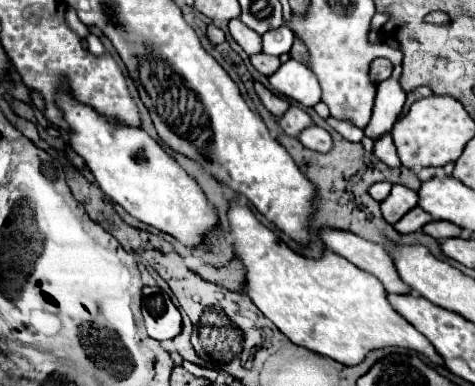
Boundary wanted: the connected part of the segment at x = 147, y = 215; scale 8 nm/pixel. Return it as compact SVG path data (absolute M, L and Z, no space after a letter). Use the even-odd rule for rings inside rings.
M69 93L57 95L57 101L63 109L65 121L73 129L71 147L85 159L97 185L111 197L111 201L145 225L175 237L189 249L205 245L207 233L219 225L217 211L207 201L197 181L191 179L155 139L151 139L143 129L113 127L103 115L77 103Z

